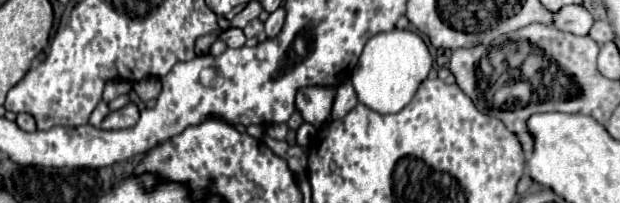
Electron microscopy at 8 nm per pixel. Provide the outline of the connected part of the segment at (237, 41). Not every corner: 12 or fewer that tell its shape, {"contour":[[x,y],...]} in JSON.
{"contour":[[228,29],[220,35],[228,47],[242,47],[246,37],[240,29]]}

